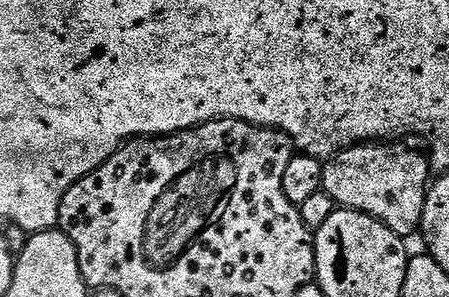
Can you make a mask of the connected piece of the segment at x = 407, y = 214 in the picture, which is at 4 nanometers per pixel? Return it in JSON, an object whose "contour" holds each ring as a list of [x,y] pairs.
{"contour":[[[364,143],[350,145],[330,158],[323,167],[322,192],[332,197],[340,209],[361,211],[389,227],[398,237],[410,238],[410,233],[418,234],[423,224],[425,199],[429,182],[433,177],[433,170],[428,154],[419,149],[410,149],[407,143]]]}

